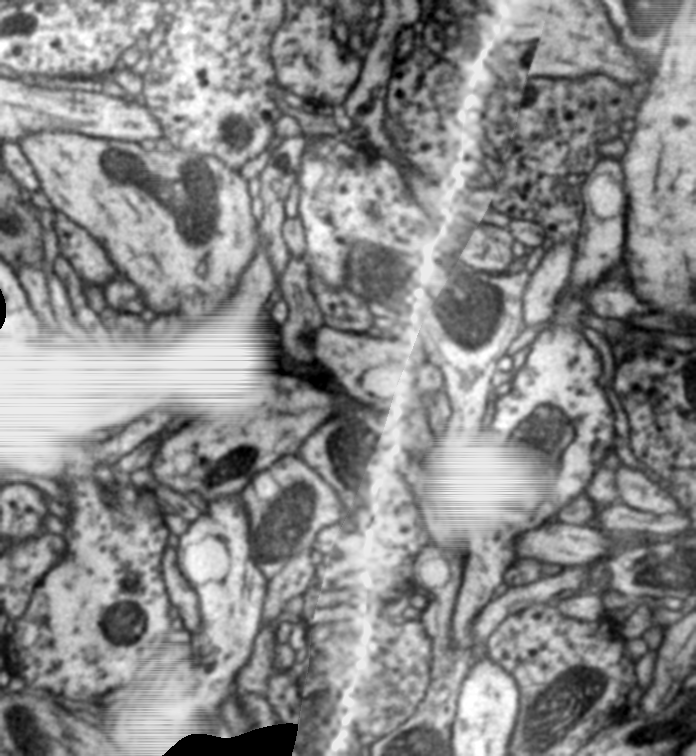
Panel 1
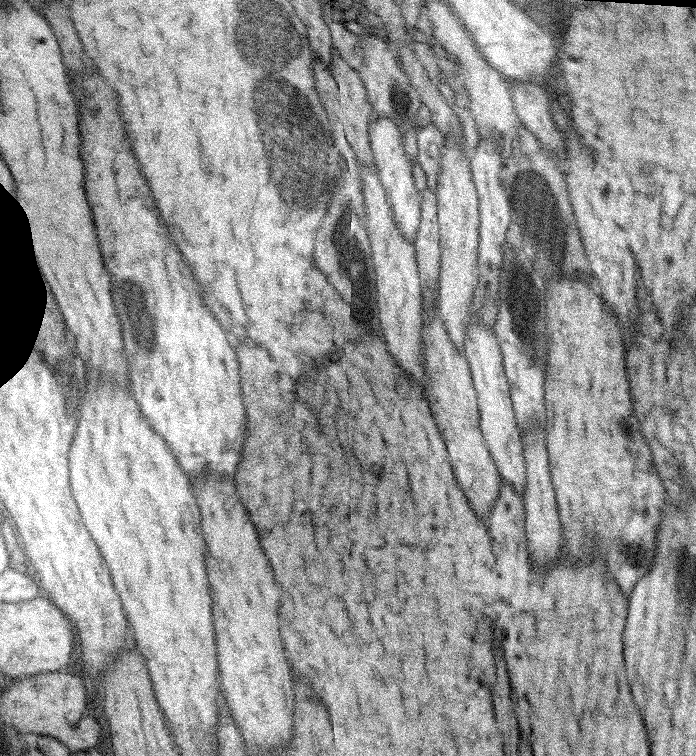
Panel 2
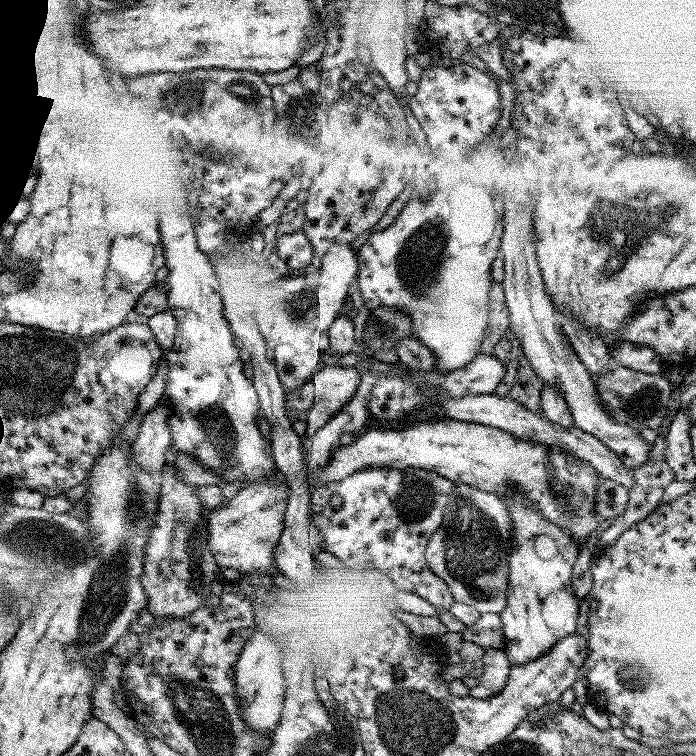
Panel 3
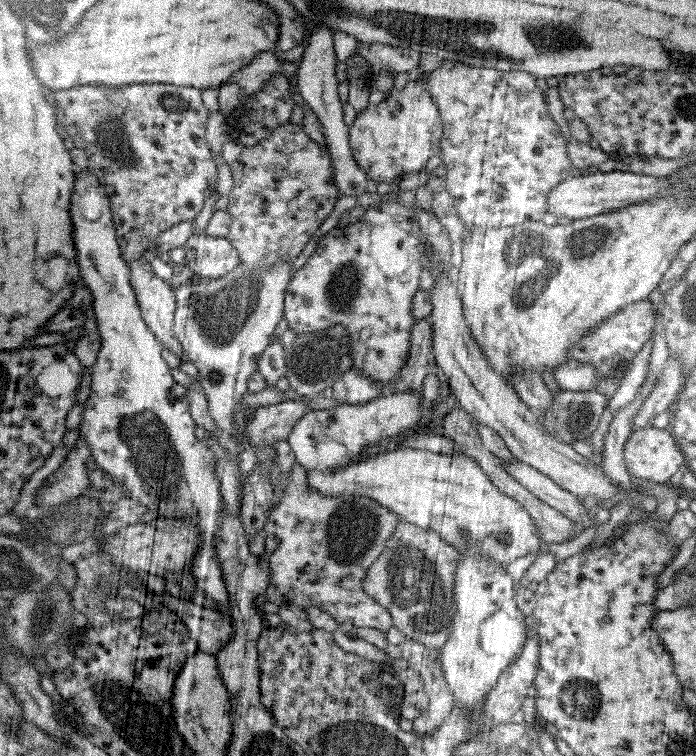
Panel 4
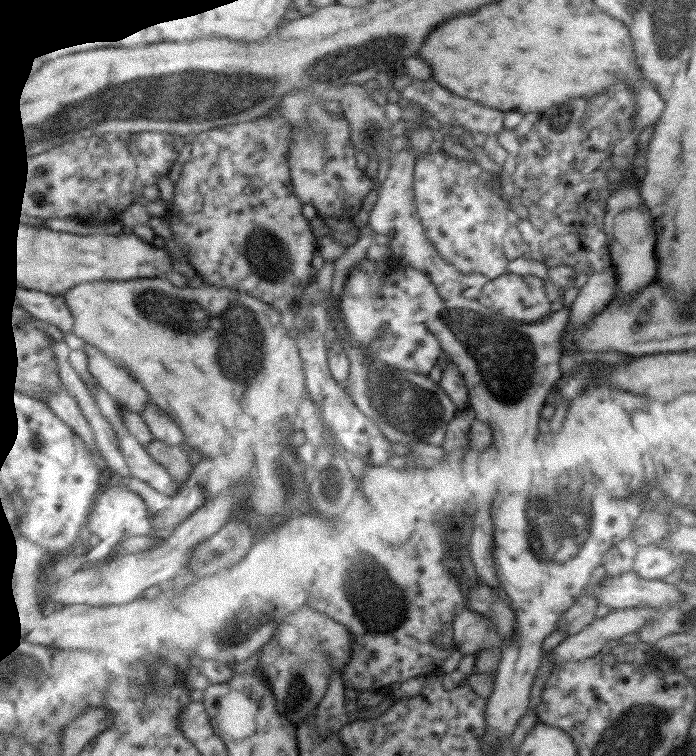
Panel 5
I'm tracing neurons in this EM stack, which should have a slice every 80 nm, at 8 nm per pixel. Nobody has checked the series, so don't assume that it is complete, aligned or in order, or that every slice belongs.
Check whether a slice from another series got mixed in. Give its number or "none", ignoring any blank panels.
2

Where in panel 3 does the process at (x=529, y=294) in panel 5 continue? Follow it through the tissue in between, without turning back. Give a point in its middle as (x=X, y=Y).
(x=296, y=248)

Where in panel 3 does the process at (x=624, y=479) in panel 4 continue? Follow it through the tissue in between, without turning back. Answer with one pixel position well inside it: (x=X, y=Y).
(x=677, y=451)

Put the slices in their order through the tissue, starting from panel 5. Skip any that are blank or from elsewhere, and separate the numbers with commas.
5, 1, 4, 3

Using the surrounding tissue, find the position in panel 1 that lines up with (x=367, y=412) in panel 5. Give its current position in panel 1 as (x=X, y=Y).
(x=345, y=279)

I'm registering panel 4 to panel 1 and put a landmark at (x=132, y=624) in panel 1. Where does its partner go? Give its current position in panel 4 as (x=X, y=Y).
(x=572, y=701)

